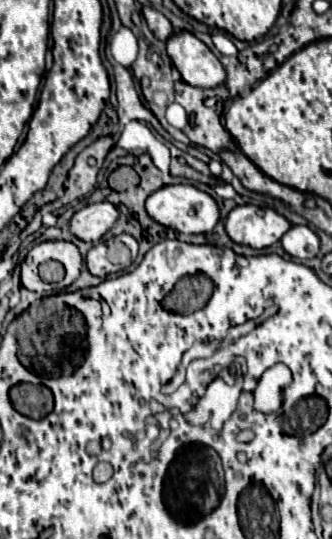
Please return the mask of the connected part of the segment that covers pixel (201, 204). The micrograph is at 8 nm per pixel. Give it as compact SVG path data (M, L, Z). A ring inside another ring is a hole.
M189 184L163 186L163 188L155 190L147 198L147 214L161 226L167 226L167 228L173 228L173 230L185 232L185 234L207 234L219 222L219 206L213 200L213 196L209 196Z

